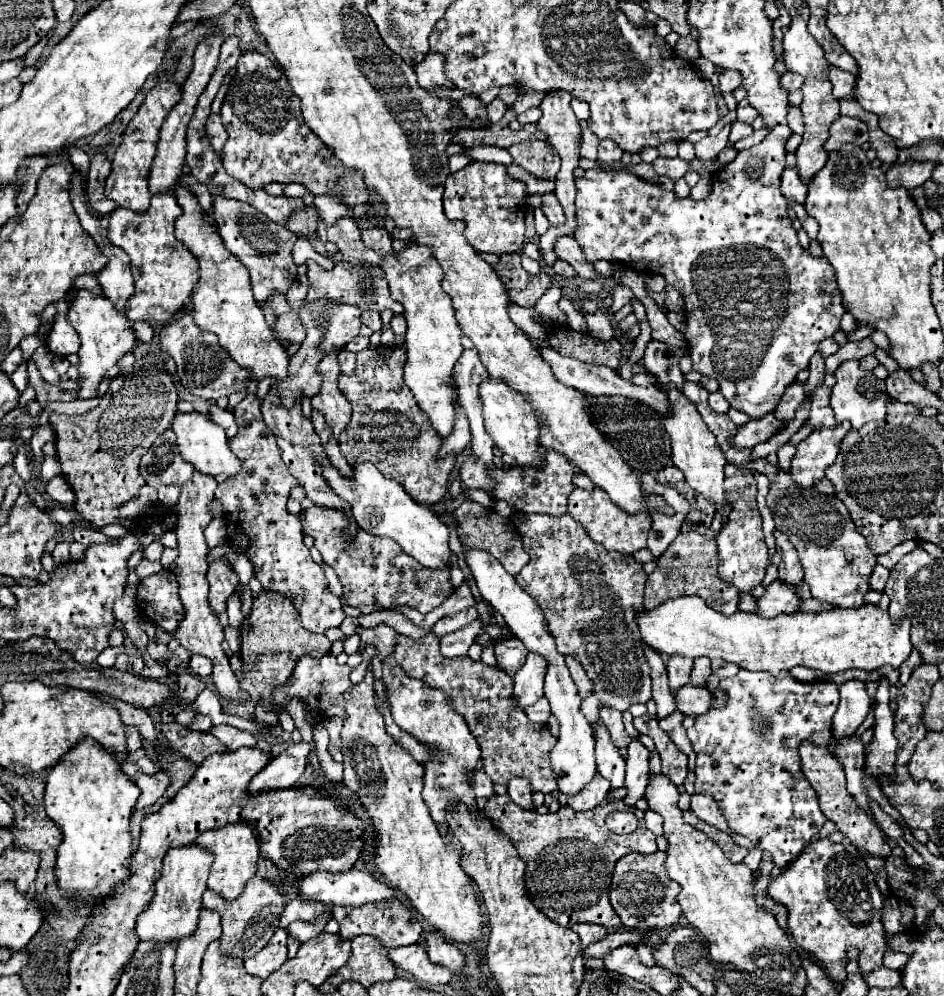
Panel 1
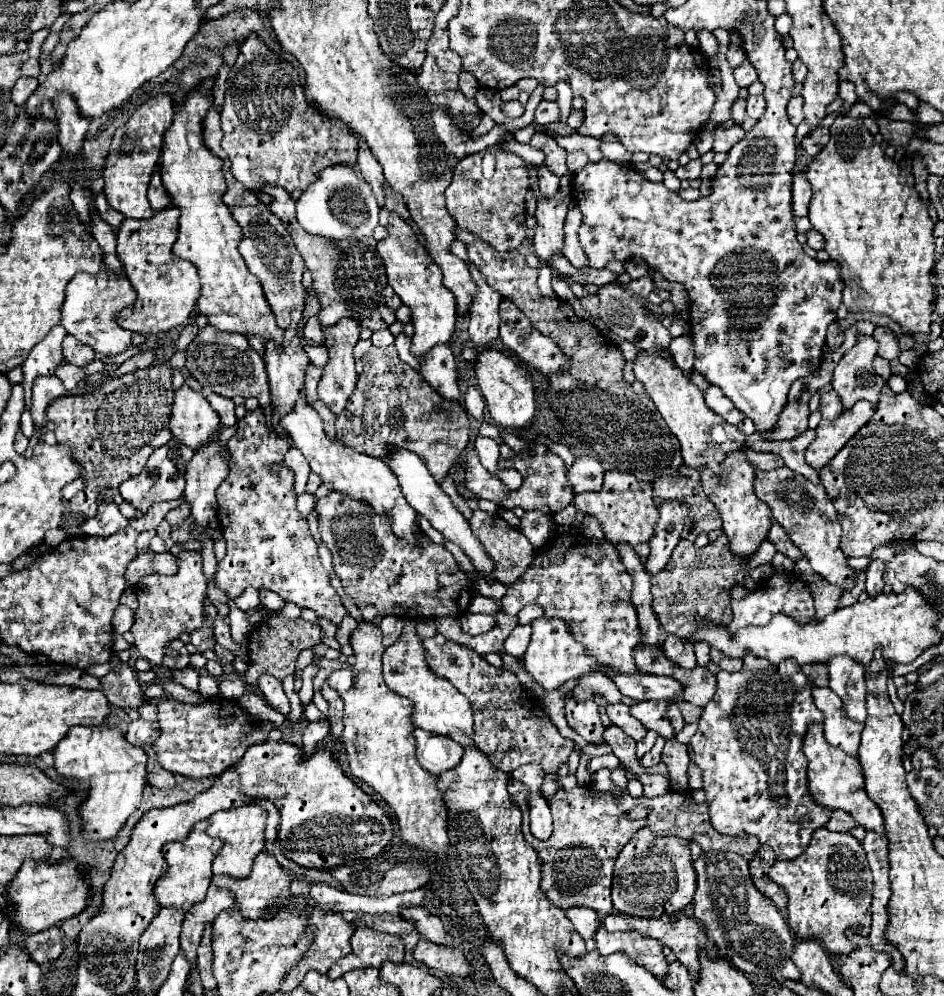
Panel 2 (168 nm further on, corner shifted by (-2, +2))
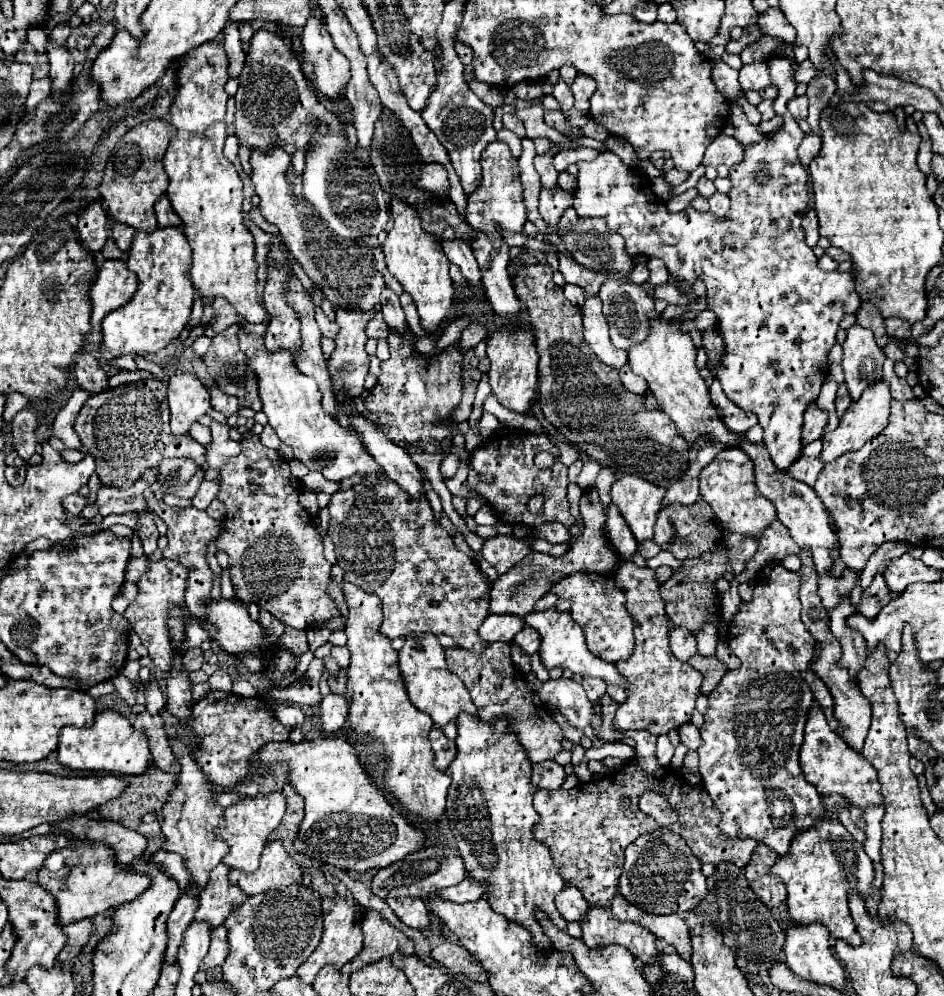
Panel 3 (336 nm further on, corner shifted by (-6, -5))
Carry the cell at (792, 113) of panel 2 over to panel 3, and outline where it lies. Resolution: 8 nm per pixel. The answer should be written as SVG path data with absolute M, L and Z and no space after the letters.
M796 96L788 102L788 112L794 116L794 118L800 118L800 116L806 116L808 114L808 98L806 96Z

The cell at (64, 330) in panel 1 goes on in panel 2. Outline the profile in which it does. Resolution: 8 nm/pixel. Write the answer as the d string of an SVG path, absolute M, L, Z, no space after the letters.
M72 335L64 337L64 341L62 341L62 353L64 353L64 361L66 363L78 365L78 367L84 367L84 365L88 365L88 363L94 361L94 351L88 345L80 343Z

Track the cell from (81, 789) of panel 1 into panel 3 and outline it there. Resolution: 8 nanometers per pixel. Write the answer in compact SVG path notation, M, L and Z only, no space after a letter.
M102 710L90 728L64 726L58 736L58 760L76 770L104 770L110 774L142 774L150 764L150 748L146 734L134 728L128 718L116 710Z

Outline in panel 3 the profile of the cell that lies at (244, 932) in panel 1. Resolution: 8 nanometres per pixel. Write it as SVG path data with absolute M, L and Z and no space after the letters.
M268 840L262 852L262 860L256 872L230 872L232 884L238 884L246 894L260 894L272 888L282 890L294 882L302 882L302 868L294 862L294 858L282 846L282 840Z

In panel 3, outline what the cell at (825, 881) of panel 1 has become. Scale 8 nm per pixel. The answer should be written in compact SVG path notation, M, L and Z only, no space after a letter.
M824 818L818 820L810 832L796 834L790 852L776 860L772 872L780 876L788 888L786 906L790 918L796 924L820 922L828 926L834 938L842 938L850 944L860 940L848 910L848 894L854 890L866 900L870 896L874 868L872 860L864 852L864 846L854 840L854 836L842 826L840 820Z

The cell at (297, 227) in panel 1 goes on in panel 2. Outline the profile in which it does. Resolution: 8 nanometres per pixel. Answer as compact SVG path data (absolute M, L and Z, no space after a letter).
M266 185L264 191L274 197L274 201L270 203L272 213L276 213L276 217L280 217L284 221L306 267L312 271L316 297L322 307L318 311L318 319L320 319L320 325L324 331L328 327L332 327L334 323L338 323L342 317L358 317L358 313L370 315L374 309L384 305L384 287L388 281L386 281L386 271L384 271L382 259L376 253L376 239L374 237L342 239L342 241L338 241L338 251L336 251L336 247L332 247L328 243L328 239L314 237L298 225L298 221L294 217L296 201L290 197L290 193L286 189Z

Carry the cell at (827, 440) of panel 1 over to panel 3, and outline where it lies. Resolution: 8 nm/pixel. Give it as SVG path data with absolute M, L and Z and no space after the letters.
M880 380L876 384L870 384L858 402L852 402L850 408L846 410L846 414L840 418L840 424L836 430L824 434L822 442L824 442L824 450L822 450L822 460L824 462L834 462L836 458L840 458L846 452L854 452L860 450L870 438L878 436L886 426L888 426L888 416L890 416L890 402L892 402L892 394L890 394L890 384L886 380Z

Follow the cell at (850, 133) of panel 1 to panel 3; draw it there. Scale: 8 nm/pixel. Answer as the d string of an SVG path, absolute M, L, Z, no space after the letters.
M818 134L804 136L802 144L798 146L798 156L800 156L800 162L802 162L804 168L810 164L810 160L814 160L814 156L818 154L818 148L820 146L822 146L822 140L820 140Z

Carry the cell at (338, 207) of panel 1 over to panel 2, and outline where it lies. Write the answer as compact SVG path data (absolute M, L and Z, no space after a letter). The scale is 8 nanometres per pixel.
M342 165L318 173L318 181L312 183L296 201L296 219L304 231L334 239L370 237L378 225L378 213L380 209L370 193L370 185L362 181L362 175L356 169L346 169Z

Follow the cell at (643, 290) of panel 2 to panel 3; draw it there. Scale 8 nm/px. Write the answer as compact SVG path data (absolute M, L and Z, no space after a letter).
M670 284L656 286L656 290L654 290L654 298L662 298L662 300L666 300L668 304L686 304L686 302L688 302L686 294L684 294L682 290L670 286Z

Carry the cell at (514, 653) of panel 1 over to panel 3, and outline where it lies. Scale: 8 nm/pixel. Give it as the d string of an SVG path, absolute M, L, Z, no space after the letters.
M526 626L522 632L518 632L518 636L514 636L514 642L526 652L526 654L534 654L534 652L538 652L538 648L540 648L540 636L538 636L538 632L534 630L534 628L530 628L530 626Z

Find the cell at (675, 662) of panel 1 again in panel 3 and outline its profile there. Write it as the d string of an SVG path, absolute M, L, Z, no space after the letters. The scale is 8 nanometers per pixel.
M674 628L670 632L670 648L678 660L688 662L696 654L696 636L688 628Z

